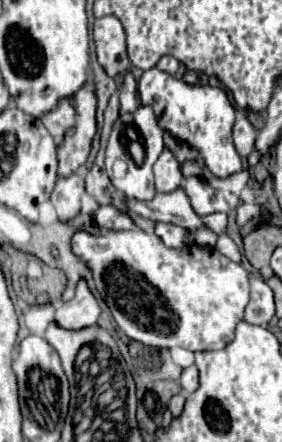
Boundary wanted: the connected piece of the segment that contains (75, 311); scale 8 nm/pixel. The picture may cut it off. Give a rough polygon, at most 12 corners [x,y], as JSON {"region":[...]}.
{"region":[[80,280],[74,298],[56,308],[54,322],[66,330],[94,326],[98,302]]}

